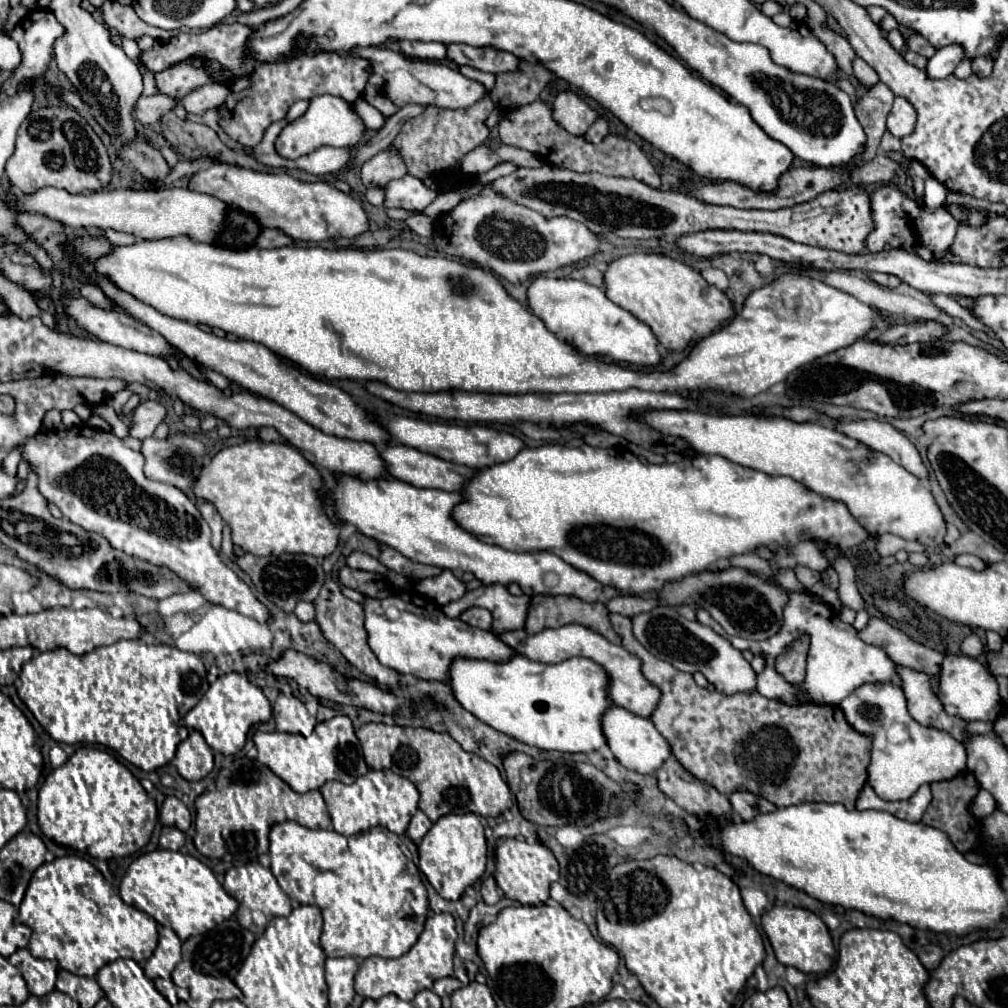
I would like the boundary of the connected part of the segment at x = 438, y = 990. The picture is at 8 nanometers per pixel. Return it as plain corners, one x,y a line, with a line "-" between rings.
447,976
447,978
435,980
433,992
443,998
443,996
451,996
455,990
459,990
461,987
463,987
463,984
455,976

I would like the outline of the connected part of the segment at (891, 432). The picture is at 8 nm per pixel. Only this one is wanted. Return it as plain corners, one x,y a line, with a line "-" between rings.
839,420
839,422
845,422
845,426
835,426
839,432
863,442
875,452
883,452
917,478
929,480
929,470
919,450
911,444
911,440
905,434
895,430
891,424
877,420

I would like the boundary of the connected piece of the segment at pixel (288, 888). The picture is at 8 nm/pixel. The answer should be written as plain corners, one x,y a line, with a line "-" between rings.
281,822
281,824
275,824
271,828
271,834
269,834
269,856
271,856
271,872
273,876
277,878
279,886
283,888
283,892
291,898
291,900
297,900
301,904
311,904
311,906
317,906
323,914
323,932
321,932
321,948
323,952
331,958
331,956
351,956
351,958
369,958
369,956
381,956
381,958
399,958
403,956
419,938
419,934
423,932
423,926
425,926
425,920
427,920
427,912
429,912
429,900
427,900
427,890
421,882
421,876
419,876
419,870
417,866
413,864
411,860
411,852
409,848
403,844
403,840
389,832
387,828
383,826
375,826
375,828
369,828
365,832
359,832
355,836
343,836
335,830
311,830
311,828
305,828
297,822

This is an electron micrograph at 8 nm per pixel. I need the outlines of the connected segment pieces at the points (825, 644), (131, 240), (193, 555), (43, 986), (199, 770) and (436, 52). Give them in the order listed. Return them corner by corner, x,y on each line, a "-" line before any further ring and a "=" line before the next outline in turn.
791,592
789,596
789,606
785,606
785,622
783,628
779,630
779,634
775,634
773,638
765,640
765,642
753,642
753,640
745,640
745,638
733,638
729,636
729,642
737,648
737,650
751,650
753,654
759,654
765,658
765,668
761,674
757,674
757,692
767,696
767,698
793,698
793,686
789,686
789,682
781,682
781,676
773,670
773,662
777,658
777,654
781,654
781,650
785,650
785,646
789,646
789,642
793,642
793,638
799,638
801,634
811,634
811,648
809,648
809,658
807,658
807,676
805,676
805,690
809,690
809,698
813,698
813,702
825,702
829,706
837,706
843,698
847,698
853,690
857,690
863,684
869,682
897,682
897,666
895,662
887,656
887,652
881,646
871,646
865,644
859,636
857,630
851,624
845,624
839,620
839,616
825,604
815,604
809,594
797,594
=
107,230
105,236
115,246
125,246
125,244
135,244
137,242
137,238
133,234
125,234
125,232
117,232
117,230
=
75,426
71,430
47,430
39,432
37,436
29,438
29,442
23,444
23,456
29,460
29,464
35,468
39,474
39,492
49,500
55,502
63,516
69,518
71,522
85,526
85,530
97,532
109,542
133,556
145,558
153,564
169,566
179,578
185,578
193,588
197,588
205,600
219,604
223,608
235,610
243,616
255,618
259,622
273,622
273,614
263,604
253,588
245,584
223,560
221,554
211,546
211,530
207,522
203,520
201,512
197,510
195,502
175,486
163,484
163,482
153,482
145,478
143,474
143,464
145,458
141,452
135,452
127,448
113,432
97,430
91,426
=
21,948
9,956
9,962
19,968
21,976
25,978
27,987
35,996
45,996
55,990
57,980
57,962
41,960
29,954
27,948
=
191,730
189,738
177,746
175,768
189,782
201,780
213,770
213,750
207,746
201,732
=
399,40
399,48
403,54
419,60
445,60
445,46
441,42
411,42

